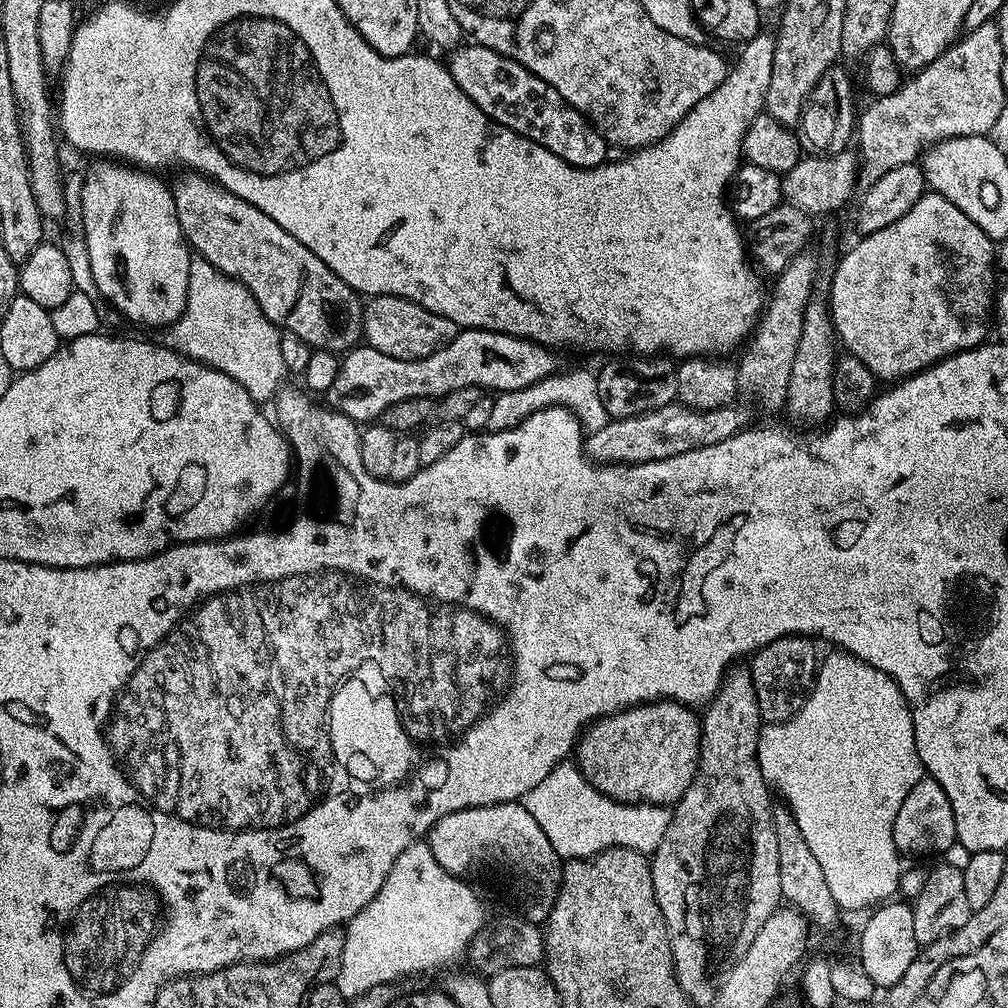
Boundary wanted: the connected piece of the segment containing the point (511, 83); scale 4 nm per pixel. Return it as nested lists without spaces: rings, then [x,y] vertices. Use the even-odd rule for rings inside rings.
[[[475,42],[461,43],[451,49],[449,56],[446,67],[454,82],[494,122],[522,134],[522,138],[530,138],[530,142],[538,142],[538,146],[558,154],[575,168],[597,168],[609,159],[610,145],[596,125],[564,101],[558,90],[509,56]]]

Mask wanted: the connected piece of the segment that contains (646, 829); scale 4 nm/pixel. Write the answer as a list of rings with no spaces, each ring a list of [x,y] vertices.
[[[565,762],[559,764],[553,772],[546,774],[534,790],[530,790],[522,797],[524,808],[534,814],[534,822],[546,830],[546,838],[554,846],[557,857],[565,861],[583,860],[597,856],[608,848],[629,848],[635,852],[651,854],[662,842],[662,834],[666,834],[666,826],[672,821],[672,813],[662,804],[619,804],[602,794],[591,782],[580,773],[575,763]]]

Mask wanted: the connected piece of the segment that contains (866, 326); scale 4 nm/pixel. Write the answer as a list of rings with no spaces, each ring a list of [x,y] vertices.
[[[931,190],[925,191],[924,195],[918,198],[914,206],[906,214],[902,214],[902,218],[898,218],[894,222],[890,222],[890,226],[886,226],[877,232],[867,233],[848,253],[841,255],[836,262],[835,272],[832,278],[830,293],[830,315],[832,317],[832,325],[836,327],[836,335],[839,343],[842,345],[843,351],[847,355],[858,358],[858,362],[862,362],[862,366],[866,366],[866,370],[870,370],[875,374],[877,381],[892,380],[888,382],[899,382],[908,379],[909,376],[915,376],[917,372],[922,372],[926,368],[932,367],[934,364],[940,363],[941,360],[948,359],[949,356],[956,355],[957,352],[969,352],[972,348],[979,348],[981,344],[989,339],[988,328],[990,332],[990,321],[994,316],[994,242],[982,230],[978,230],[978,226],[974,226],[974,222],[970,222],[970,218],[966,218],[966,214],[962,214],[962,210],[958,210],[958,206],[954,206],[954,202],[946,202],[946,198],[942,198],[938,193]]]

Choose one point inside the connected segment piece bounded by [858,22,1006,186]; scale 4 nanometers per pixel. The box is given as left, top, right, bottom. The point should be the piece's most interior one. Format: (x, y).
(960, 94)

